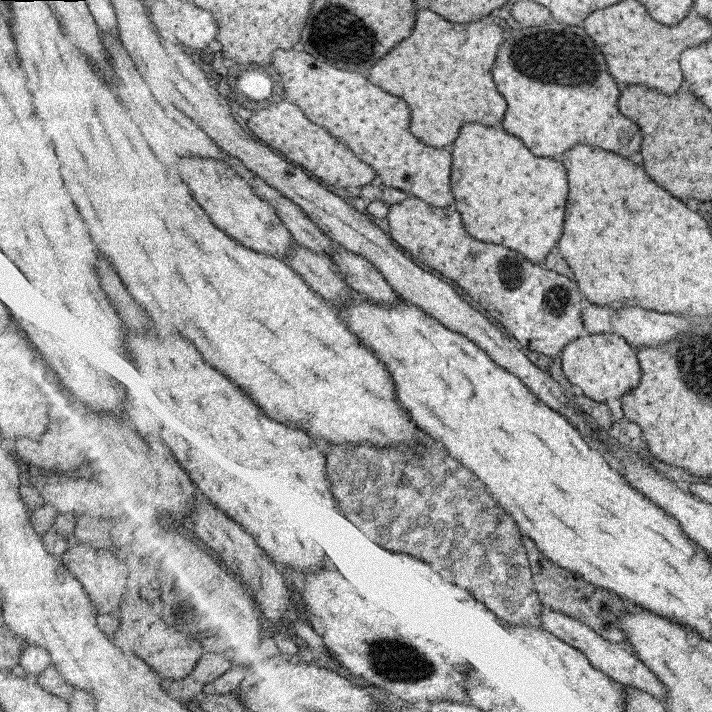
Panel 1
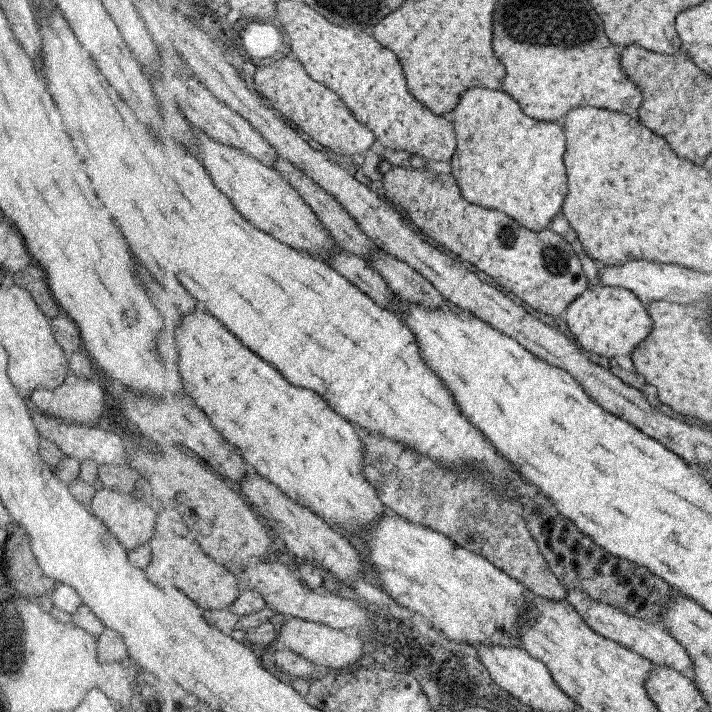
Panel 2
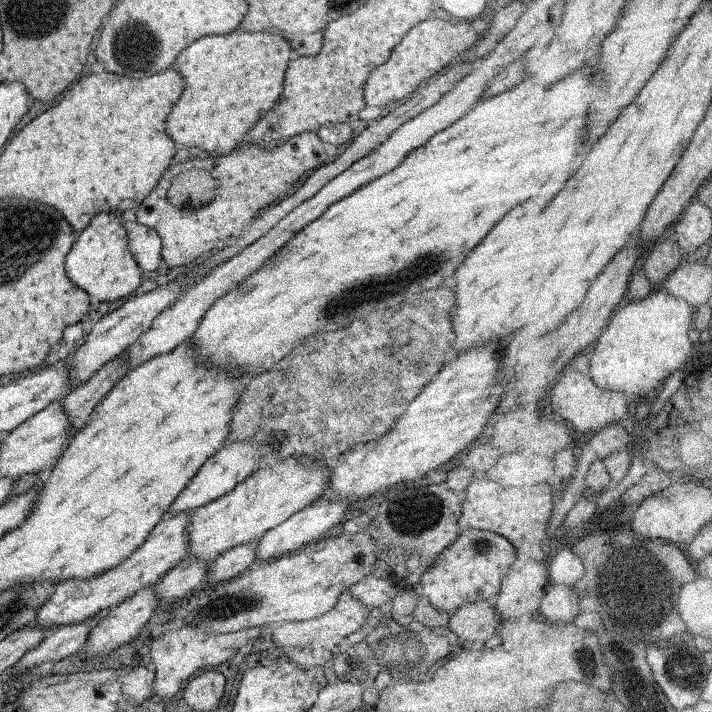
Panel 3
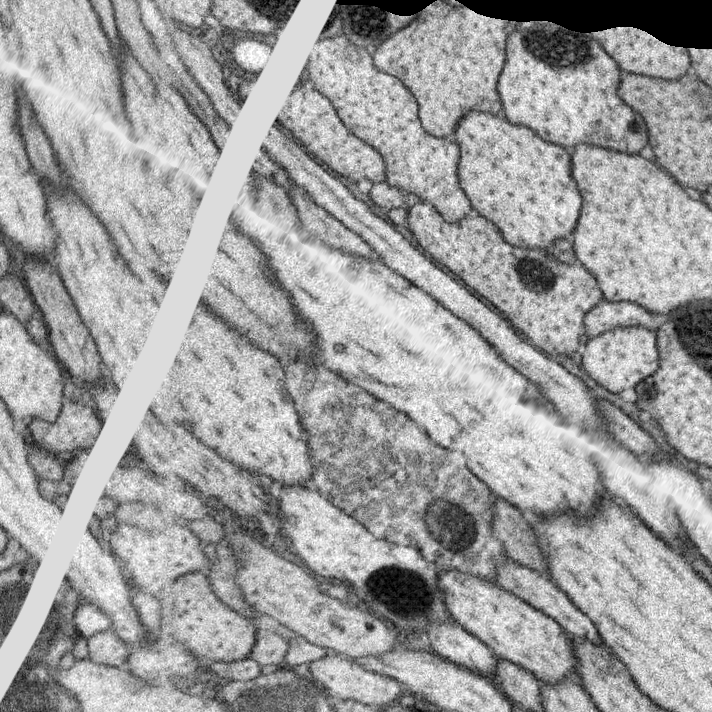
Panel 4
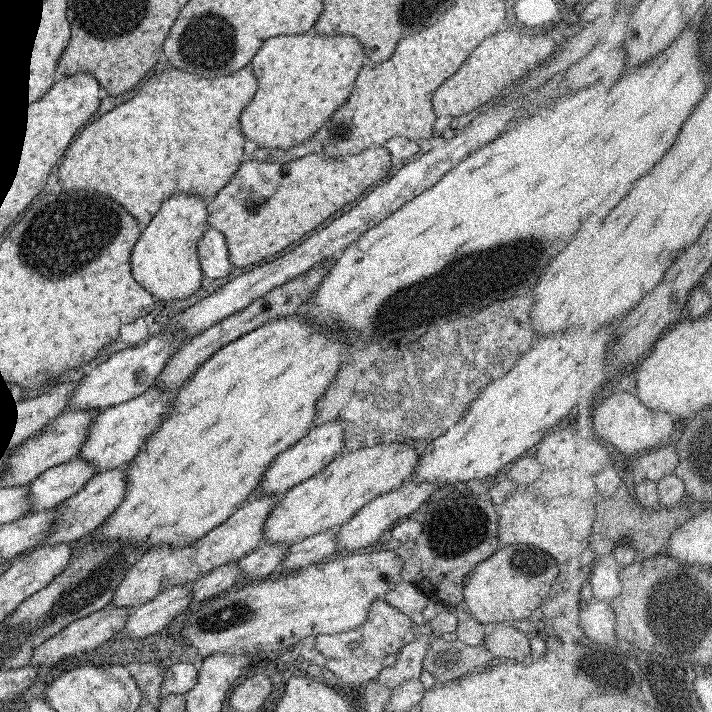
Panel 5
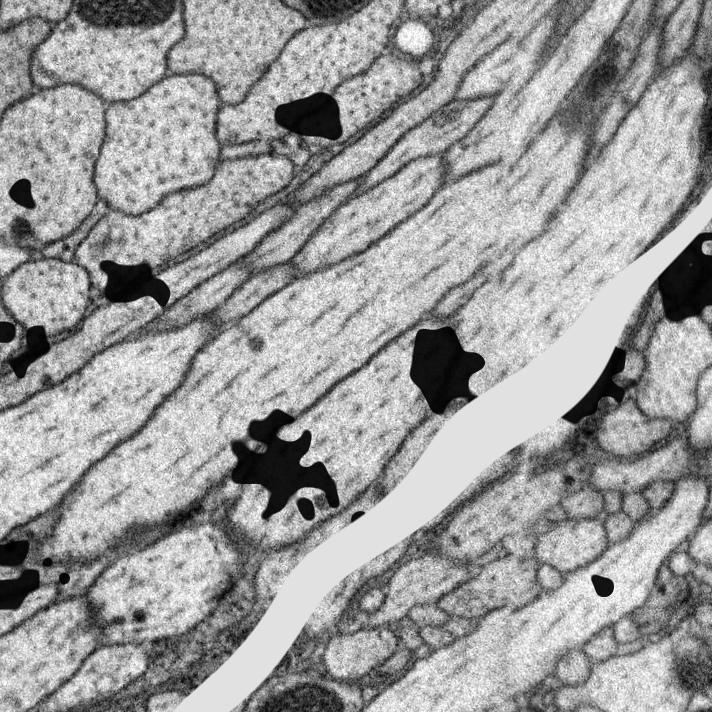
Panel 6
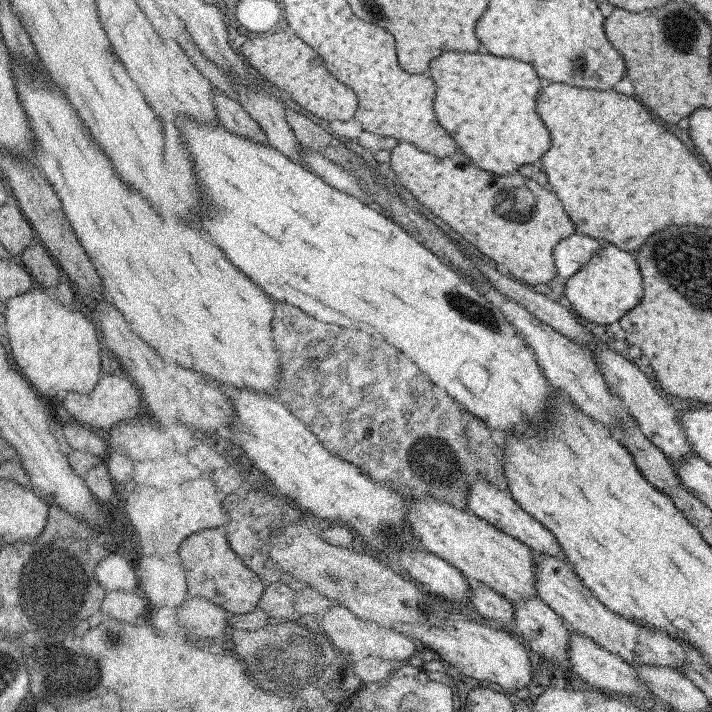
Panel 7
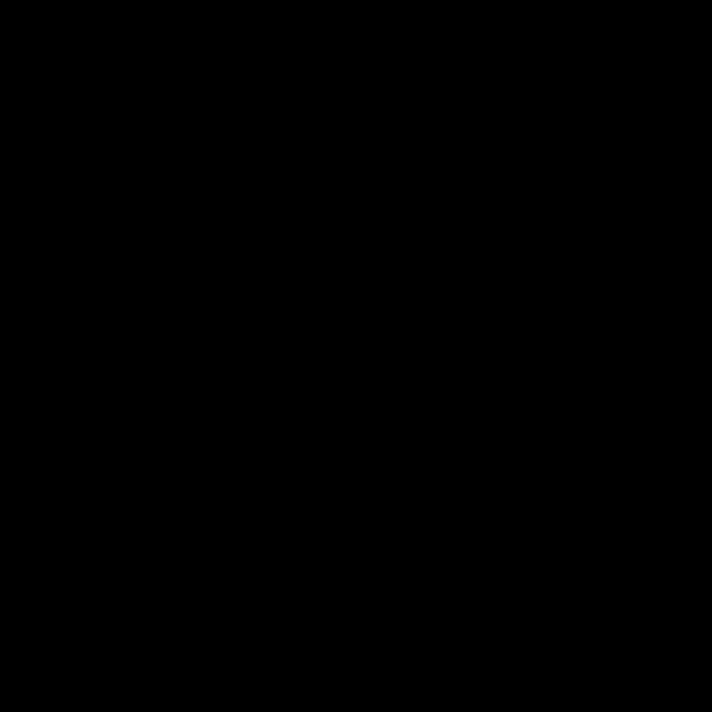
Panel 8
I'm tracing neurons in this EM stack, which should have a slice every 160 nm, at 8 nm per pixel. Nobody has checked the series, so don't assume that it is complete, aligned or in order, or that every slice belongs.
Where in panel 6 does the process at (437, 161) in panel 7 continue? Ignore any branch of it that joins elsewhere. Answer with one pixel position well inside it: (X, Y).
(120, 248)

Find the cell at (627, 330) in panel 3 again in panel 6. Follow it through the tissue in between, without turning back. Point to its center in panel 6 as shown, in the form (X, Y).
(687, 344)

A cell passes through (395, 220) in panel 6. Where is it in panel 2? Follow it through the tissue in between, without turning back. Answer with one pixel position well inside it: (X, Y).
(258, 193)

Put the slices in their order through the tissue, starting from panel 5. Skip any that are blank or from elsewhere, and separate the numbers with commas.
5, 3, 7, 4, 1, 2, 6

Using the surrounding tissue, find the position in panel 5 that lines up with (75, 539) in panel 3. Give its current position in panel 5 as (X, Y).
(123, 544)

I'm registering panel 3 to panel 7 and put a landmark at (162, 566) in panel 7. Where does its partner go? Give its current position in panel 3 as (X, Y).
(531, 565)

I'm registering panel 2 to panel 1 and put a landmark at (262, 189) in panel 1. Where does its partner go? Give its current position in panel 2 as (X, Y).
(258, 145)

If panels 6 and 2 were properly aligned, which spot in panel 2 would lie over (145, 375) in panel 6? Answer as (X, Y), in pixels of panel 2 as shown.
(515, 403)

